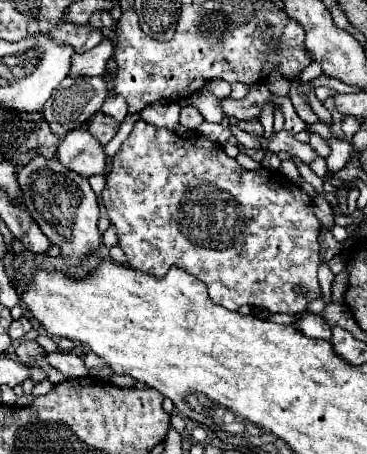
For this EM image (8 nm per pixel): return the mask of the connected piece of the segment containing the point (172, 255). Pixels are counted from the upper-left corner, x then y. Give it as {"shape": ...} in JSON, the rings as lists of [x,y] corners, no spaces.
{"shape":[[[136,121],[132,133],[128,135],[128,139],[122,143],[120,151],[114,155],[112,161],[112,171],[108,175],[108,183],[102,191],[102,201],[108,209],[108,217],[110,221],[116,225],[116,235],[118,235],[118,245],[120,249],[126,253],[128,265],[140,271],[148,271],[152,275],[164,275],[172,265],[192,273],[194,277],[198,277],[200,281],[204,281],[208,285],[208,293],[210,299],[230,311],[238,311],[242,305],[250,305],[250,307],[262,307],[268,309],[272,313],[302,313],[308,309],[308,303],[314,299],[322,297],[320,291],[320,283],[318,283],[318,267],[320,267],[320,243],[318,243],[318,235],[320,235],[320,221],[314,215],[314,203],[310,199],[310,195],[306,191],[302,191],[296,183],[284,179],[278,171],[268,171],[268,169],[256,169],[256,171],[248,171],[244,167],[238,165],[236,159],[228,157],[220,145],[212,143],[208,137],[194,137],[190,141],[190,137],[178,135],[174,131],[168,129],[158,129],[146,121]]]}

